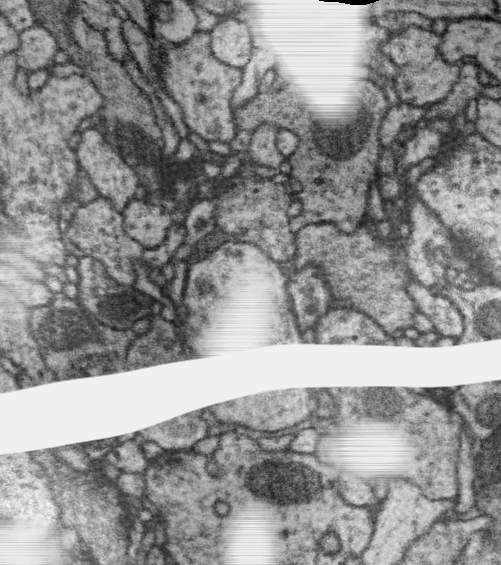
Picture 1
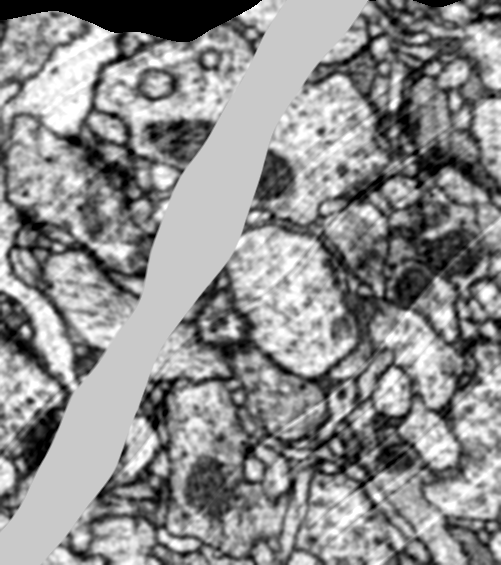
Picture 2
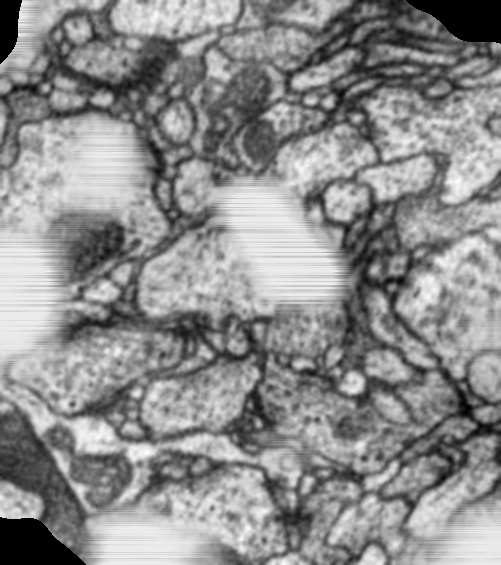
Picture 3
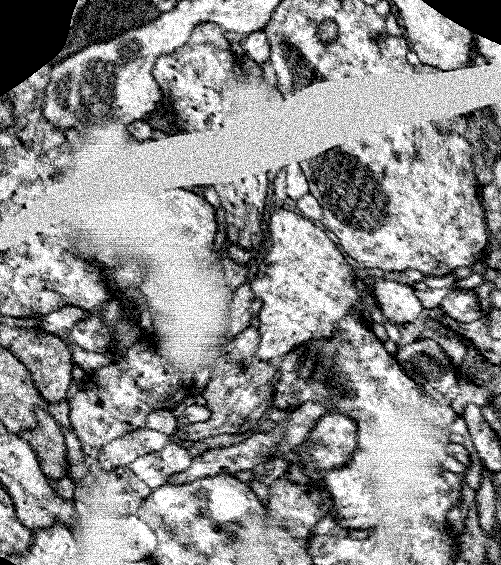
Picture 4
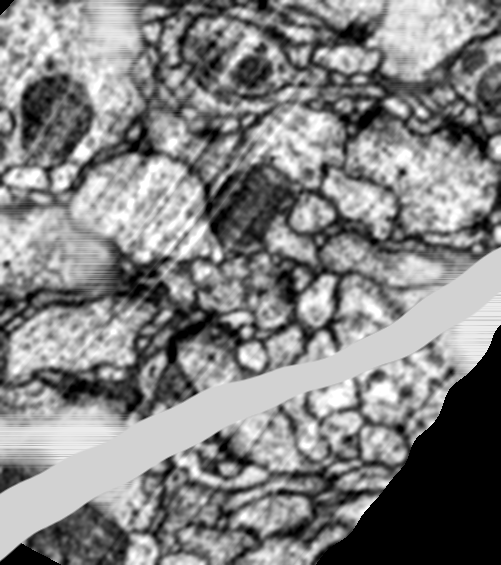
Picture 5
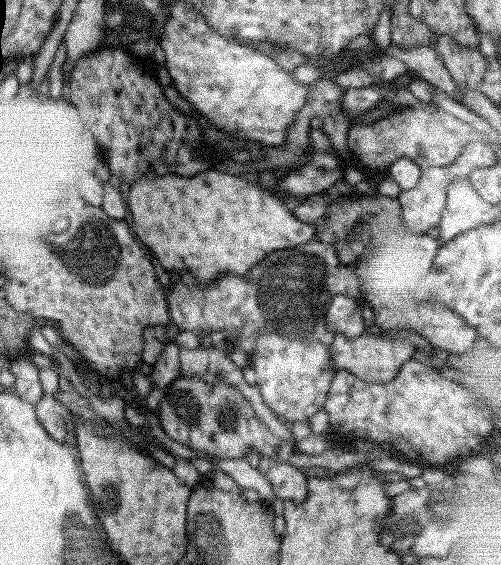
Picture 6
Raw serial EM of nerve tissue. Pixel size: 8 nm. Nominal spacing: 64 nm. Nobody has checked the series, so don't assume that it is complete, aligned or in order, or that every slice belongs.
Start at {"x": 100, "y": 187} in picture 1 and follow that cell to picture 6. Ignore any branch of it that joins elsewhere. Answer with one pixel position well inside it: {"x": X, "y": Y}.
{"x": 375, "y": 359}

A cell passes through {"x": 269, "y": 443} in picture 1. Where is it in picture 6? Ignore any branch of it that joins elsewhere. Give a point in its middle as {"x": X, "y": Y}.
{"x": 111, "y": 202}

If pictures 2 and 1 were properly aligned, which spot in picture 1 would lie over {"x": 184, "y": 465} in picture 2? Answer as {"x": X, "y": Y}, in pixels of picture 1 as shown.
{"x": 361, "y": 147}

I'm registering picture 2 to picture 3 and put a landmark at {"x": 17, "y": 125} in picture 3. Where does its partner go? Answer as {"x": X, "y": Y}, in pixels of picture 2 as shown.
{"x": 339, "y": 68}

